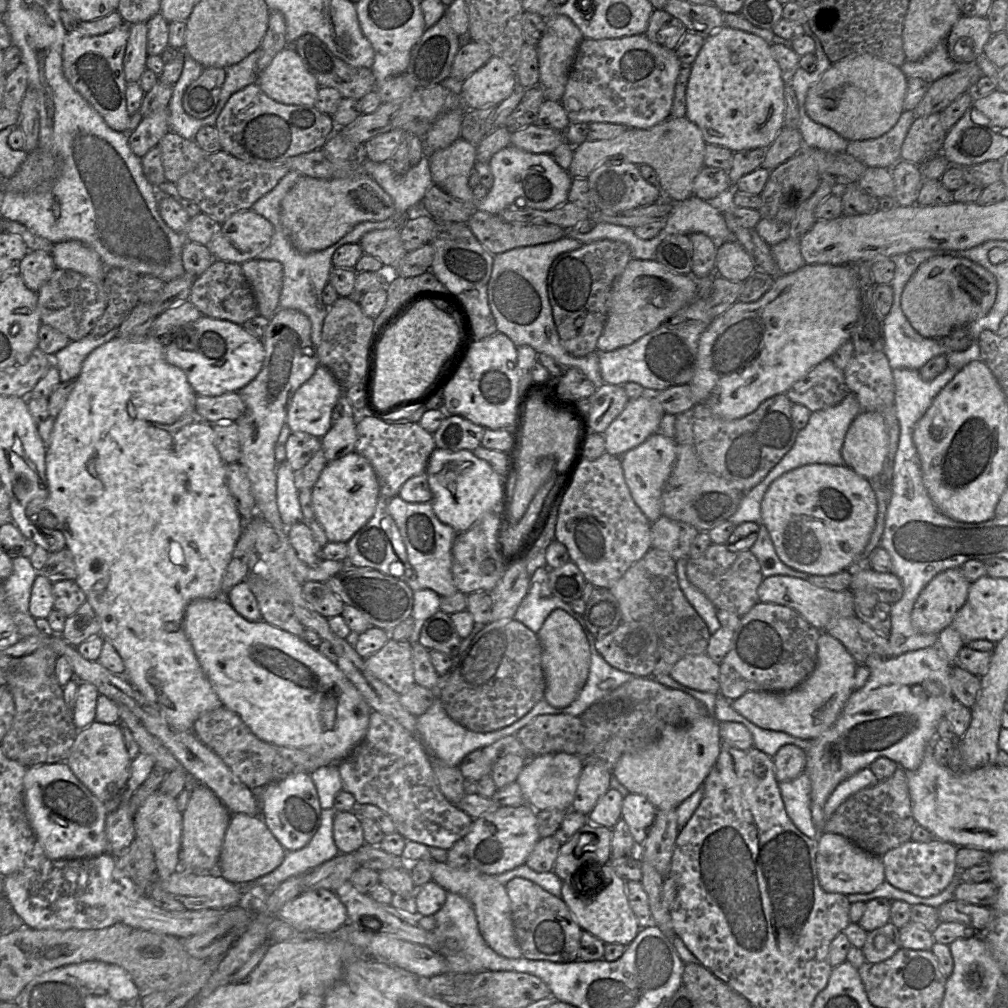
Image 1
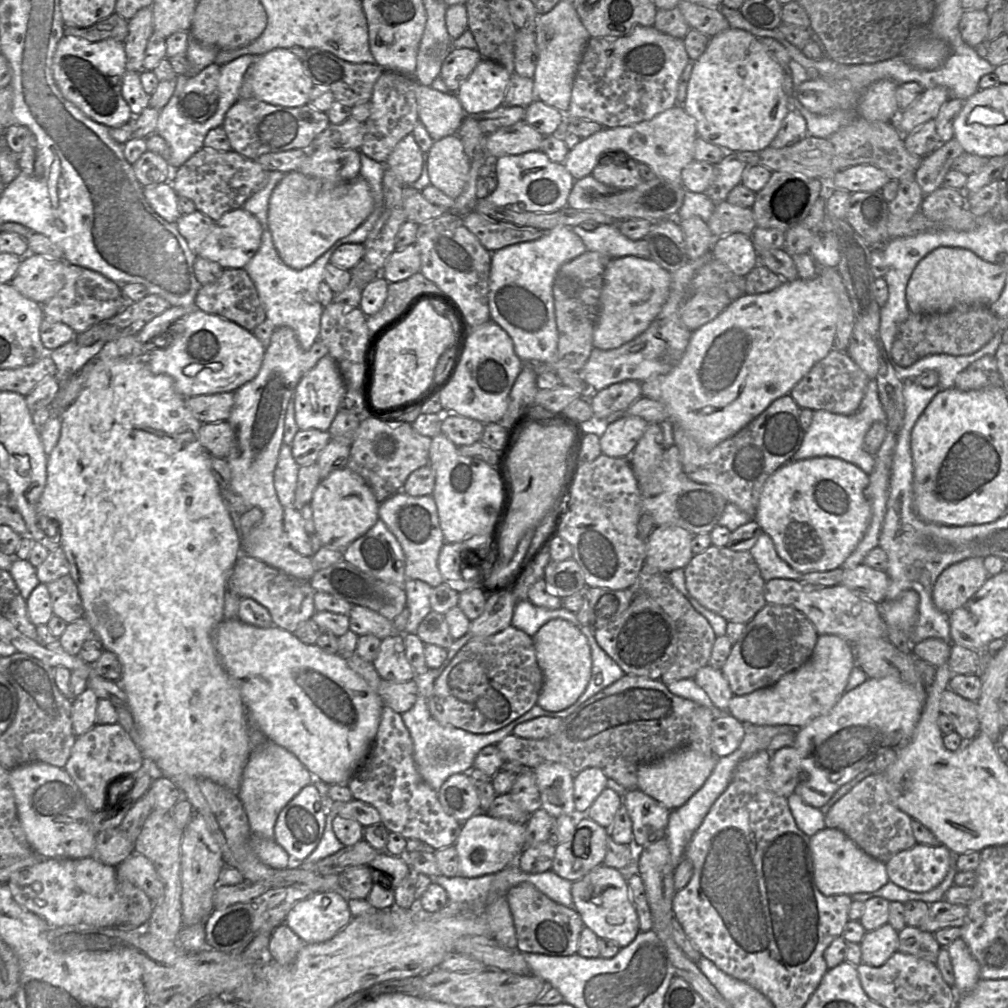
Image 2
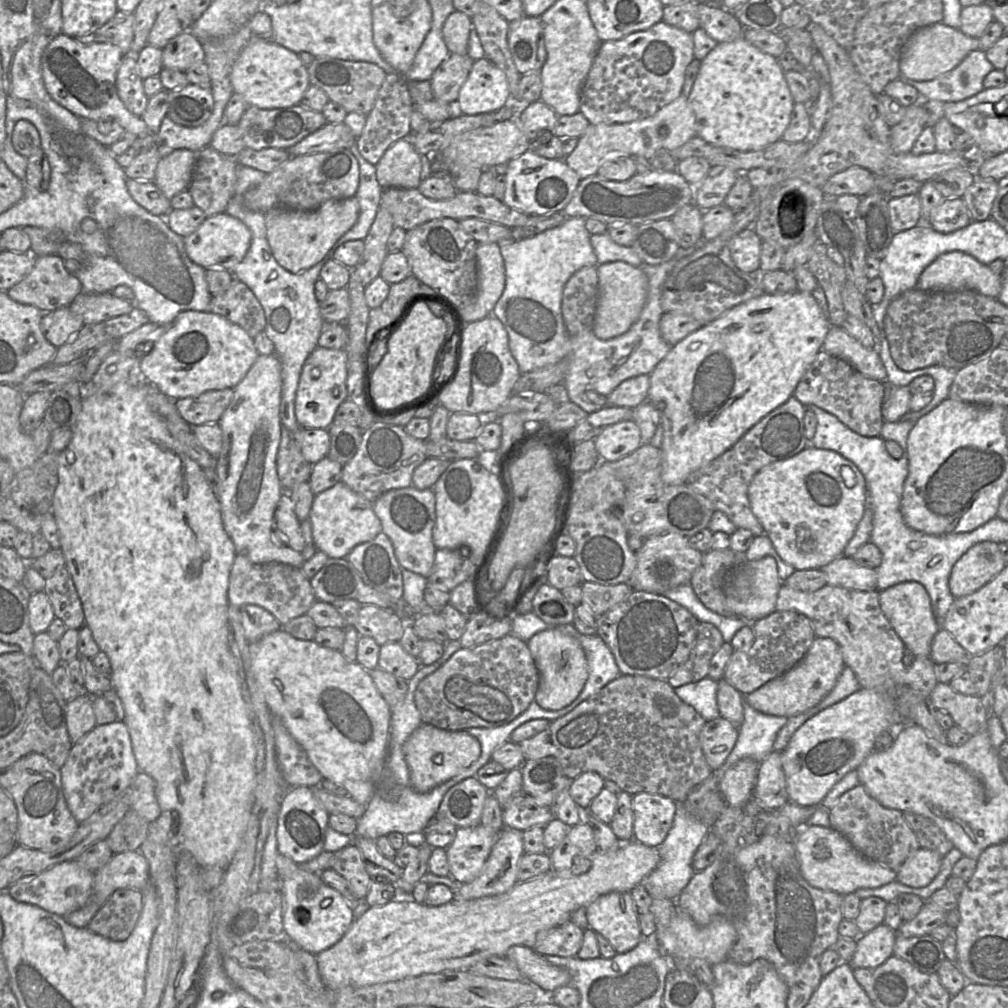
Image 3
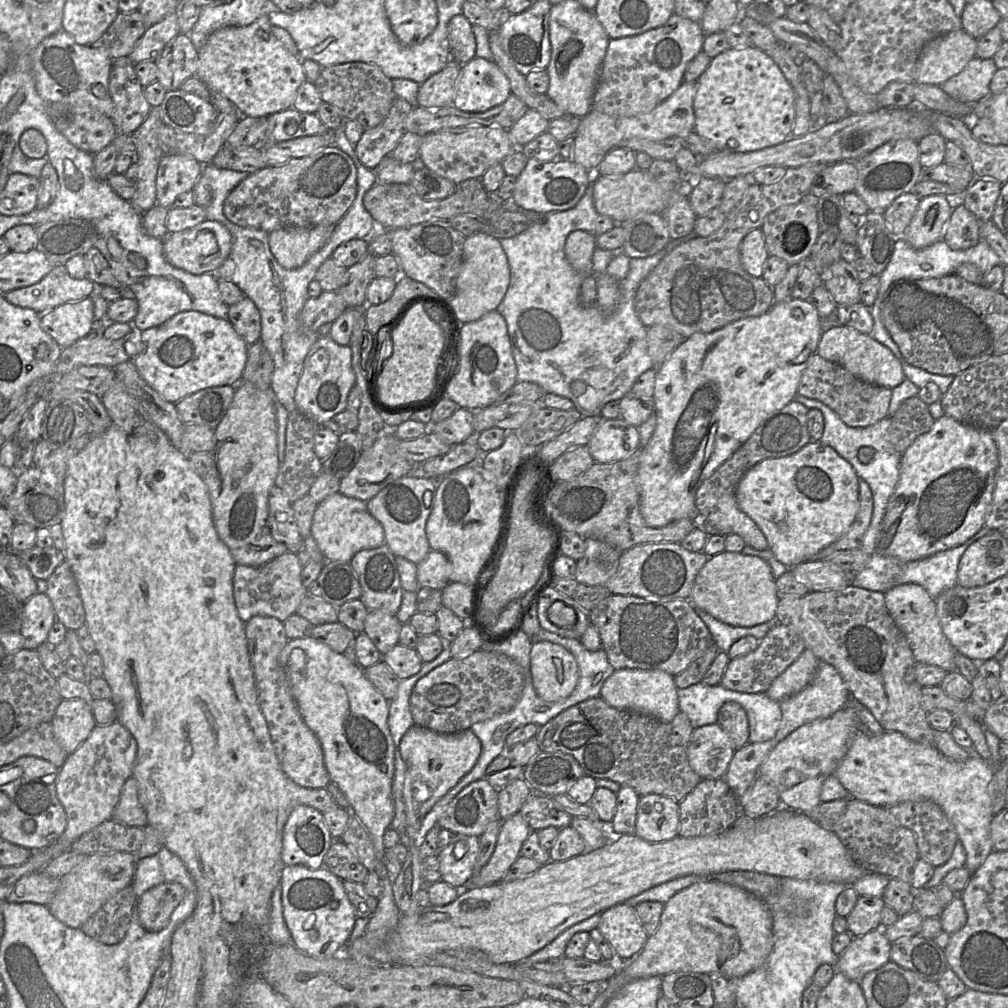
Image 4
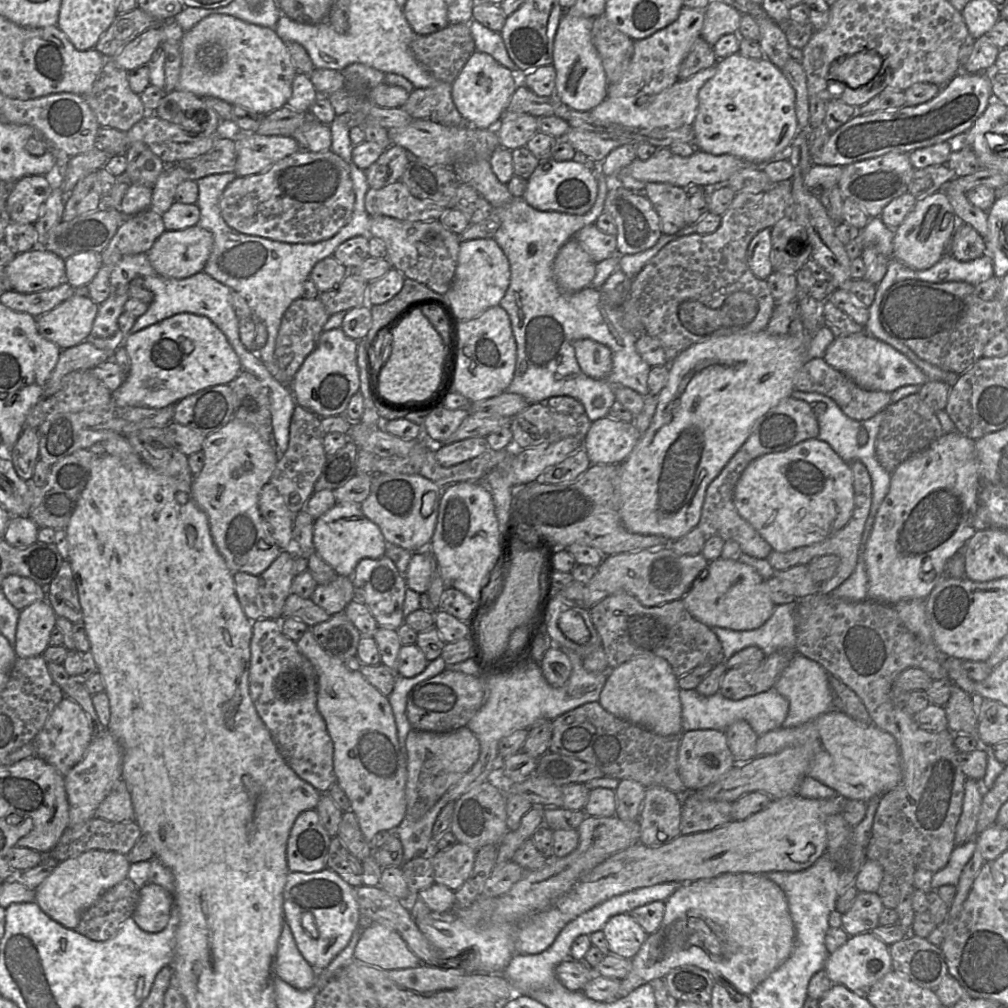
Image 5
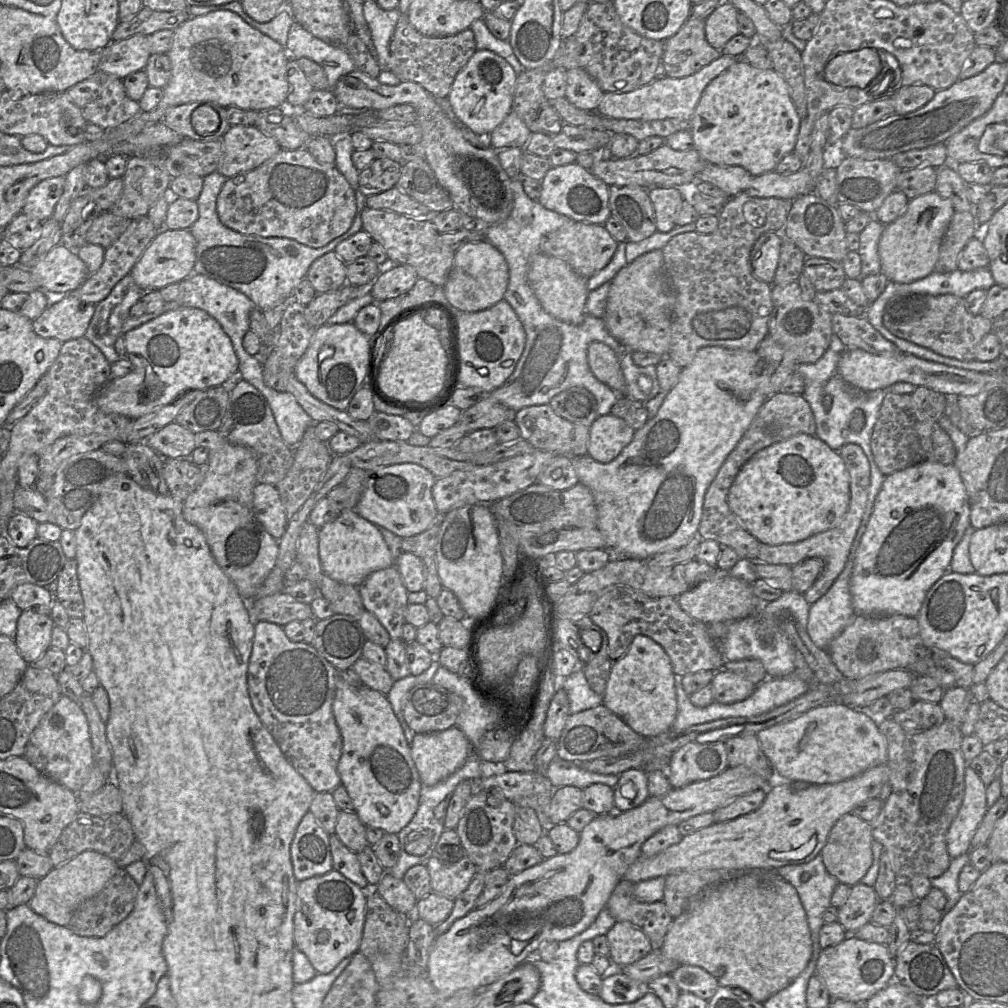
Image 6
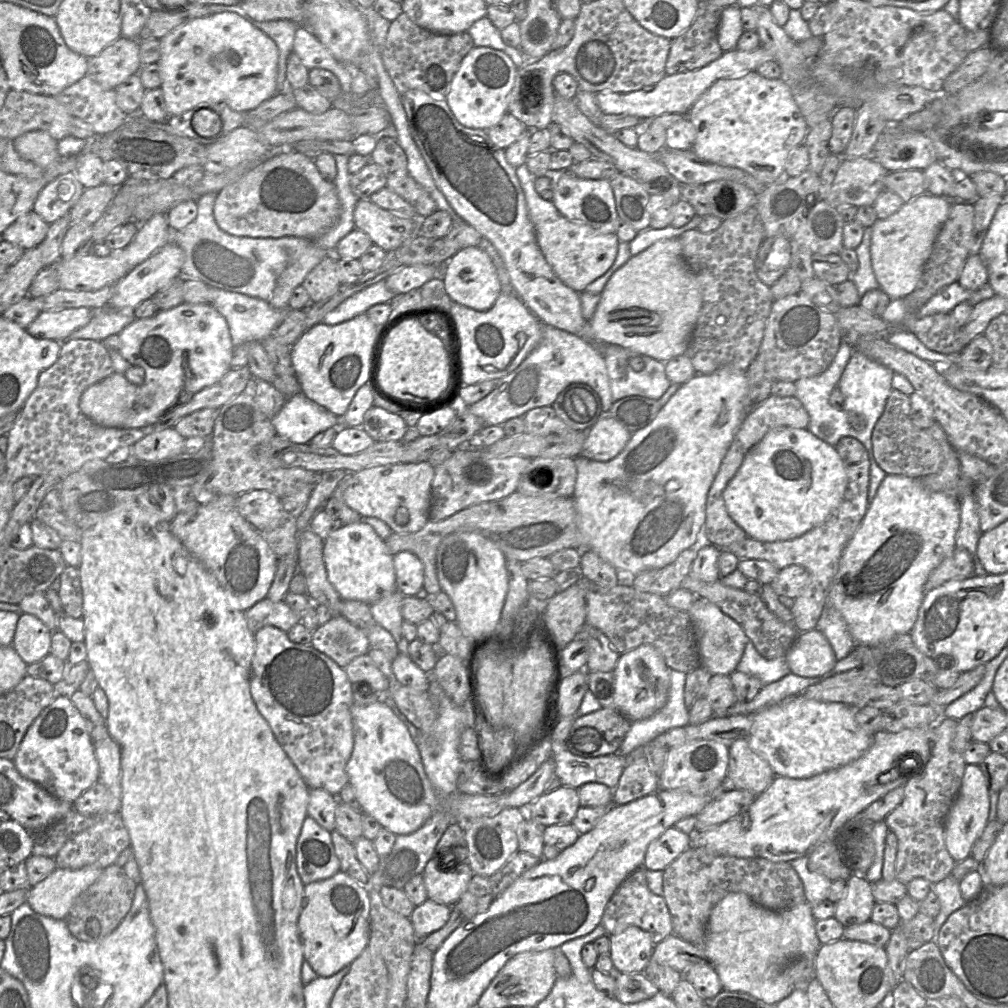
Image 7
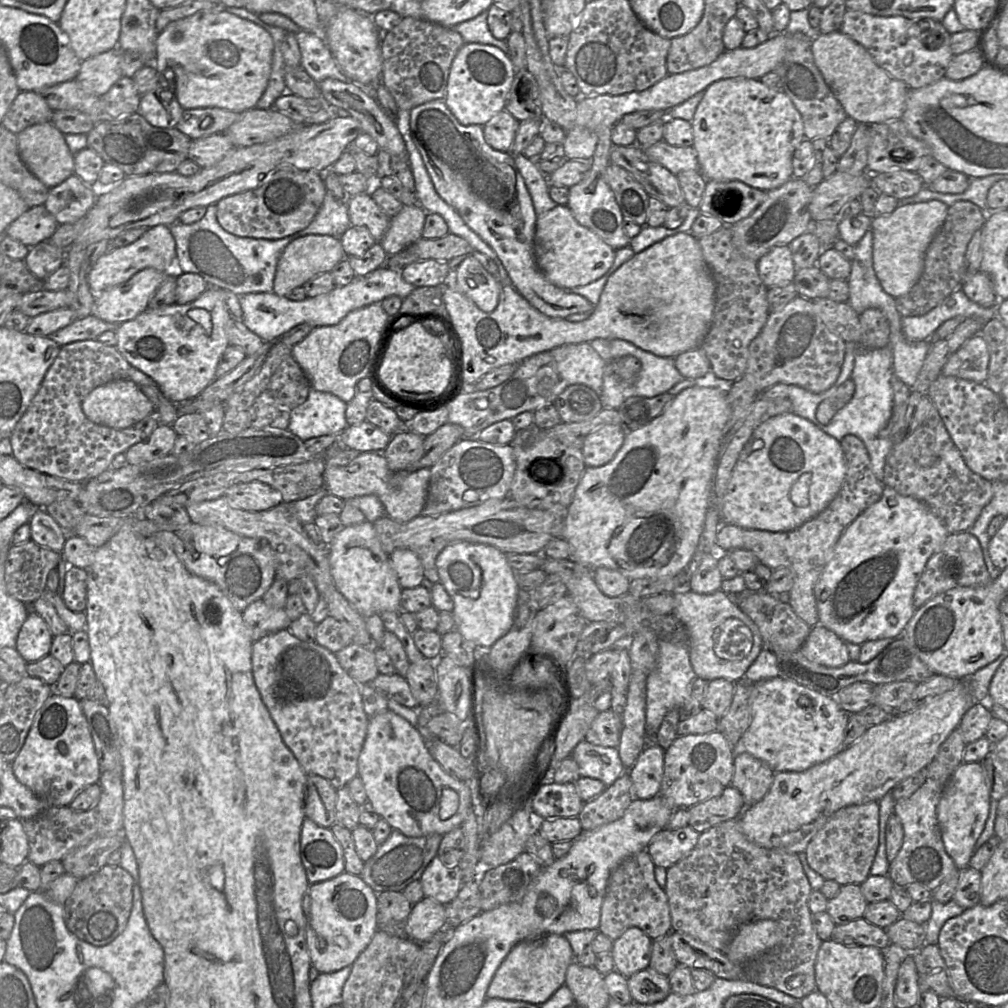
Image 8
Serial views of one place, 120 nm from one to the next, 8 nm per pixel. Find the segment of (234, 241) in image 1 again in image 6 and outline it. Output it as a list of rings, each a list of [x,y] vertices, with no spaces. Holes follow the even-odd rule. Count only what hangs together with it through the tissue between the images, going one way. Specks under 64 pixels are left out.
[[[162,228],[145,249],[130,274],[143,291],[159,291],[161,288],[179,283],[193,274],[195,260],[196,241],[189,229]]]

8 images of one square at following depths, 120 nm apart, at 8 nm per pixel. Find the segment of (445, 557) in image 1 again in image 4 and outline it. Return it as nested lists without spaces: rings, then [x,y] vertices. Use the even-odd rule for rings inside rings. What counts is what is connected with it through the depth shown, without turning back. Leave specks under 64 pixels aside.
[[[406,475],[390,482],[367,501],[368,511],[382,525],[385,544],[395,557],[403,557],[418,565],[431,551],[426,523],[434,505],[436,483],[424,475]]]

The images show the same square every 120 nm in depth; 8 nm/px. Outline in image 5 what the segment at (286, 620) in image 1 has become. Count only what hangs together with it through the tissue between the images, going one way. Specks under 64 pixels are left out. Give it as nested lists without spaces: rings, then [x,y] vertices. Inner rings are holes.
[[[281,550],[276,560],[261,574],[252,575],[245,572],[236,572],[234,588],[241,607],[251,621],[259,619],[273,619],[281,621],[283,608],[287,597],[291,594],[291,584],[294,579],[293,565],[296,552],[294,550]]]

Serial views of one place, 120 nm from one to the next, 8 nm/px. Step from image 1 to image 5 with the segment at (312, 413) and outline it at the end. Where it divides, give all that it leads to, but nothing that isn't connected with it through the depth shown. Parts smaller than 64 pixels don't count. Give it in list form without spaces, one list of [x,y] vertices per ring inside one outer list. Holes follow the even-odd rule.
[[[341,328],[323,331],[315,349],[305,358],[288,384],[296,404],[321,418],[345,414],[351,397],[360,388],[357,348],[358,341],[346,336]]]

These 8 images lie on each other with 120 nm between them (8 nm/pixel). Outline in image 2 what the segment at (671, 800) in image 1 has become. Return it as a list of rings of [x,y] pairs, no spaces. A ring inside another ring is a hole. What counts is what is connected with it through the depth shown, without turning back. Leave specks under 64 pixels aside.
[[[690,747],[672,751],[659,760],[645,764],[638,769],[637,789],[651,796],[669,810],[677,809],[702,787],[718,759],[715,755],[705,755]]]

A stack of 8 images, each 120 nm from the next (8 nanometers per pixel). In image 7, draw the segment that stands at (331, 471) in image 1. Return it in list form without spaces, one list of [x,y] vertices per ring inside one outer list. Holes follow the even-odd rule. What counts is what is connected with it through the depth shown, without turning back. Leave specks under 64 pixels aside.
[[[363,520],[342,525],[323,543],[327,577],[342,600],[358,600],[370,605],[398,590],[393,556],[384,540]]]

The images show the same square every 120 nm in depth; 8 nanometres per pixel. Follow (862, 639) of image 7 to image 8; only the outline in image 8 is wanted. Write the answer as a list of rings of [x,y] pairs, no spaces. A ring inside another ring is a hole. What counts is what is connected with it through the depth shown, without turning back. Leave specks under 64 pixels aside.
[[[884,487],[881,498],[862,512],[842,533],[837,544],[835,545],[833,555],[825,566],[819,577],[815,588],[814,595],[816,598],[816,608],[818,611],[819,625],[832,631],[845,642],[862,645],[869,640],[883,638],[896,639],[900,637],[914,615],[916,608],[913,604],[913,595],[918,580],[925,568],[928,559],[935,553],[939,552],[949,535],[946,526],[940,518],[923,502],[897,493],[894,489]]]

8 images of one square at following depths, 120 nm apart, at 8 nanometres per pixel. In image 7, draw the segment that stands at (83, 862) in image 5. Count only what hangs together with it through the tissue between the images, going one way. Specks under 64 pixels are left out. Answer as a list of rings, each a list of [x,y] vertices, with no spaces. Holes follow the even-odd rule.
[[[56,868],[48,877],[29,888],[27,903],[38,914],[65,920],[74,900],[92,885],[104,868]]]

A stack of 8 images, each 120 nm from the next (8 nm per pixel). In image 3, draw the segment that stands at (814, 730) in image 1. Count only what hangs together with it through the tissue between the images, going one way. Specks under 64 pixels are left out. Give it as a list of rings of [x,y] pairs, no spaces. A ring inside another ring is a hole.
[[[816,637],[809,650],[794,667],[744,696],[754,710],[773,716],[789,718],[816,706],[835,686],[845,663],[836,641]]]

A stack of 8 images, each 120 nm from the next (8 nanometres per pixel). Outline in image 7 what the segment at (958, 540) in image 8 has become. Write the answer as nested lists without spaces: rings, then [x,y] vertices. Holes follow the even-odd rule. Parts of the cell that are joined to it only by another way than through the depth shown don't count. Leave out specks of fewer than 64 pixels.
[[[956,548],[953,554],[945,558],[929,575],[925,592],[936,588],[949,580],[963,580],[975,576],[973,559],[966,549]]]

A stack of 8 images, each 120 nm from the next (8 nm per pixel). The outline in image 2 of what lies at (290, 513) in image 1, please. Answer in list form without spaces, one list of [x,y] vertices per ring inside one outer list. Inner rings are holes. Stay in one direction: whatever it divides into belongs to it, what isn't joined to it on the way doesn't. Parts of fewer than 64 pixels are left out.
[[[282,444],[274,470],[274,487],[283,507],[294,507],[298,470],[290,445]]]

